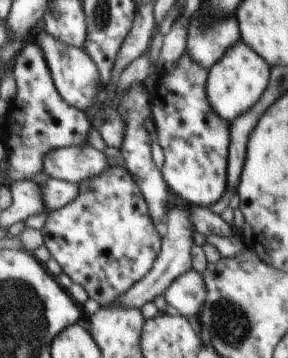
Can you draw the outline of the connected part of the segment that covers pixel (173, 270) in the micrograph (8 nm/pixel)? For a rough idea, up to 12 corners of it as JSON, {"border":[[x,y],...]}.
{"border":[[186,201],[169,210],[150,273],[110,306],[141,310],[193,269]]}

